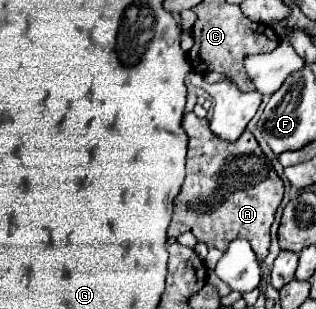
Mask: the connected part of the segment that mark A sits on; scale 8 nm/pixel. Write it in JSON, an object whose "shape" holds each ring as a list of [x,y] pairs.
{"shape":[[[193,112],[183,116],[183,128],[189,136],[189,152],[187,152],[187,176],[183,190],[175,198],[175,208],[173,208],[173,220],[167,230],[169,236],[179,236],[183,232],[193,232],[199,242],[205,242],[211,248],[227,250],[227,246],[235,238],[245,238],[255,256],[257,262],[263,262],[269,254],[269,228],[275,218],[275,210],[279,208],[283,200],[283,182],[269,164],[267,156],[259,148],[257,140],[249,130],[241,134],[241,138],[233,144],[221,142],[217,136],[211,134],[209,130],[209,120],[207,118],[197,118]]]}

